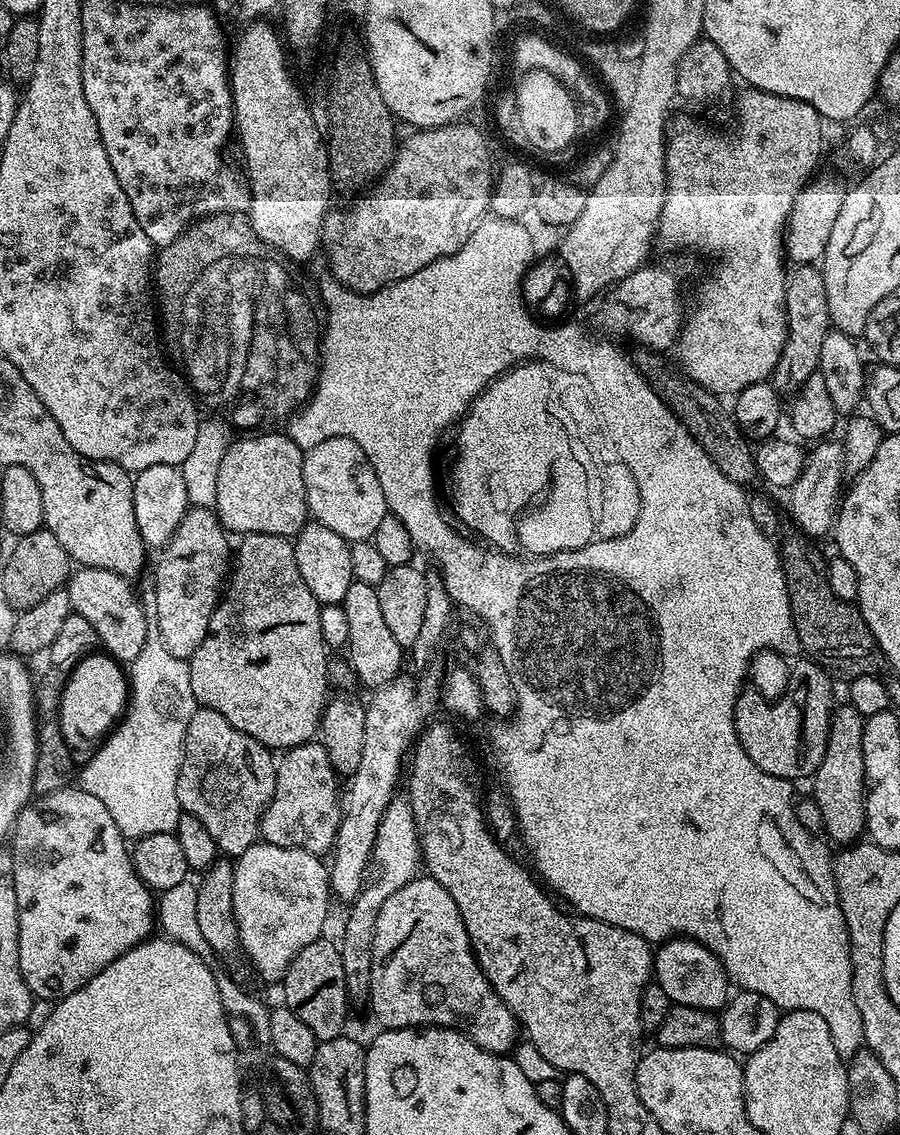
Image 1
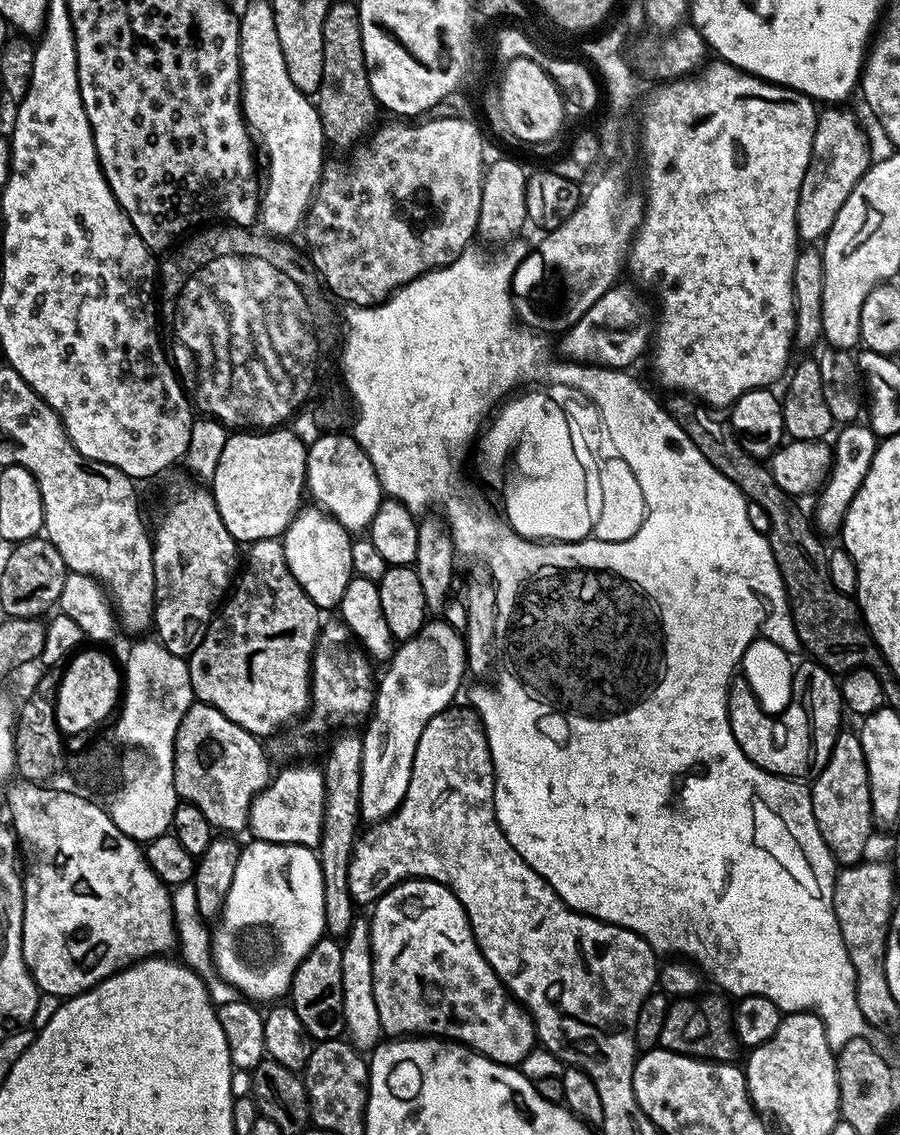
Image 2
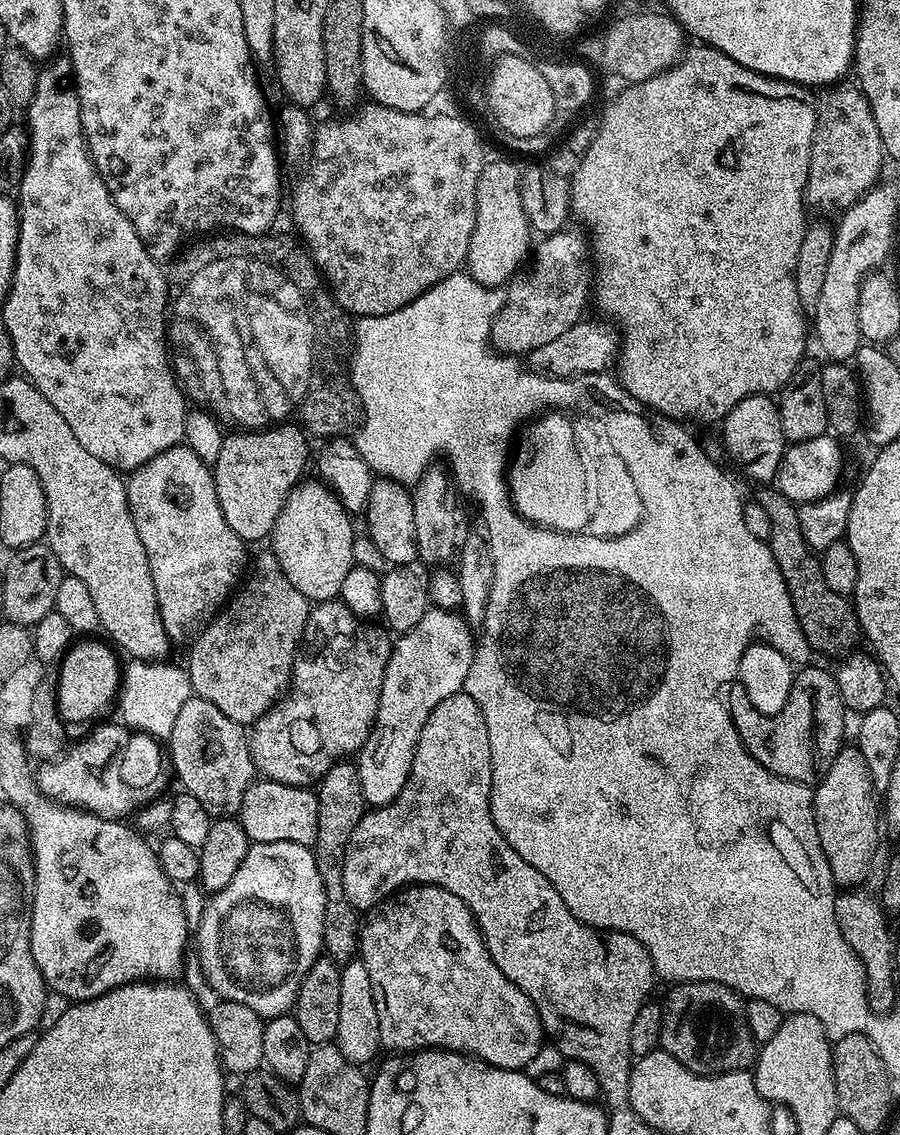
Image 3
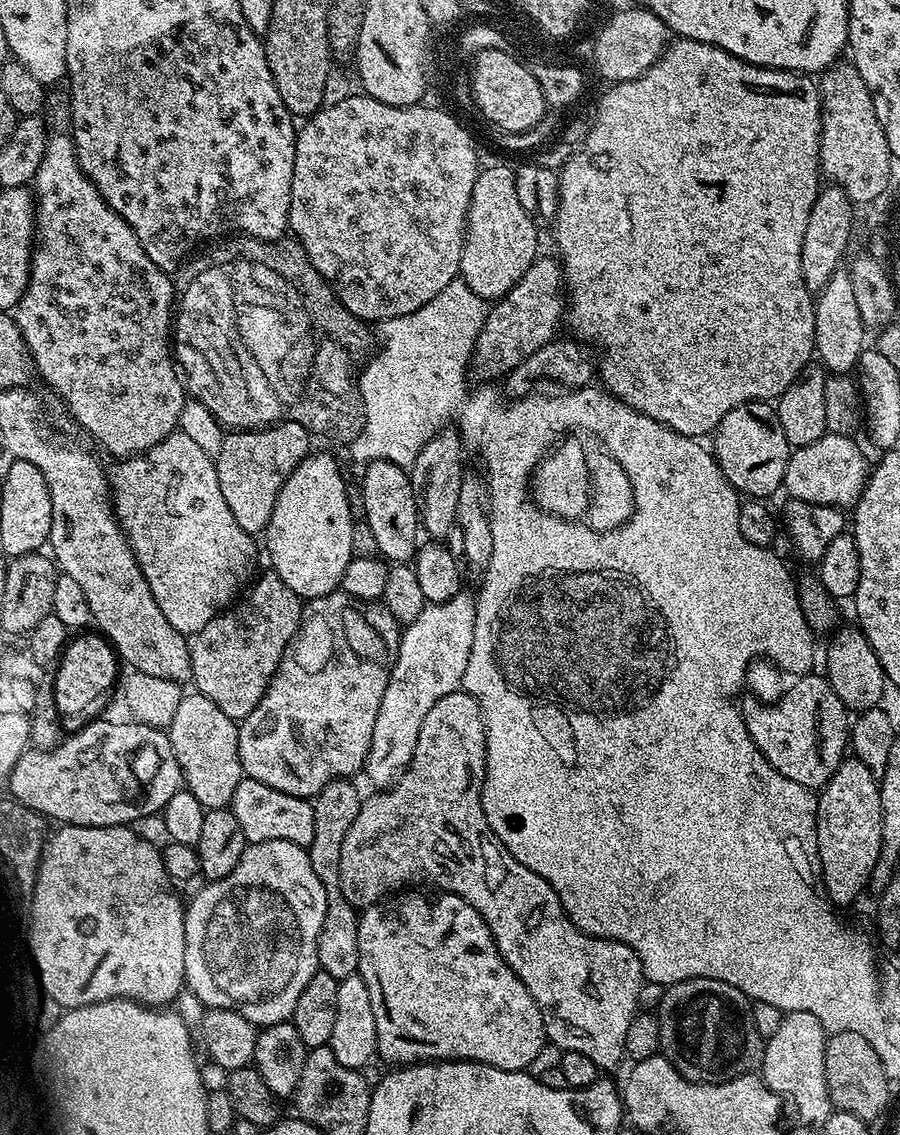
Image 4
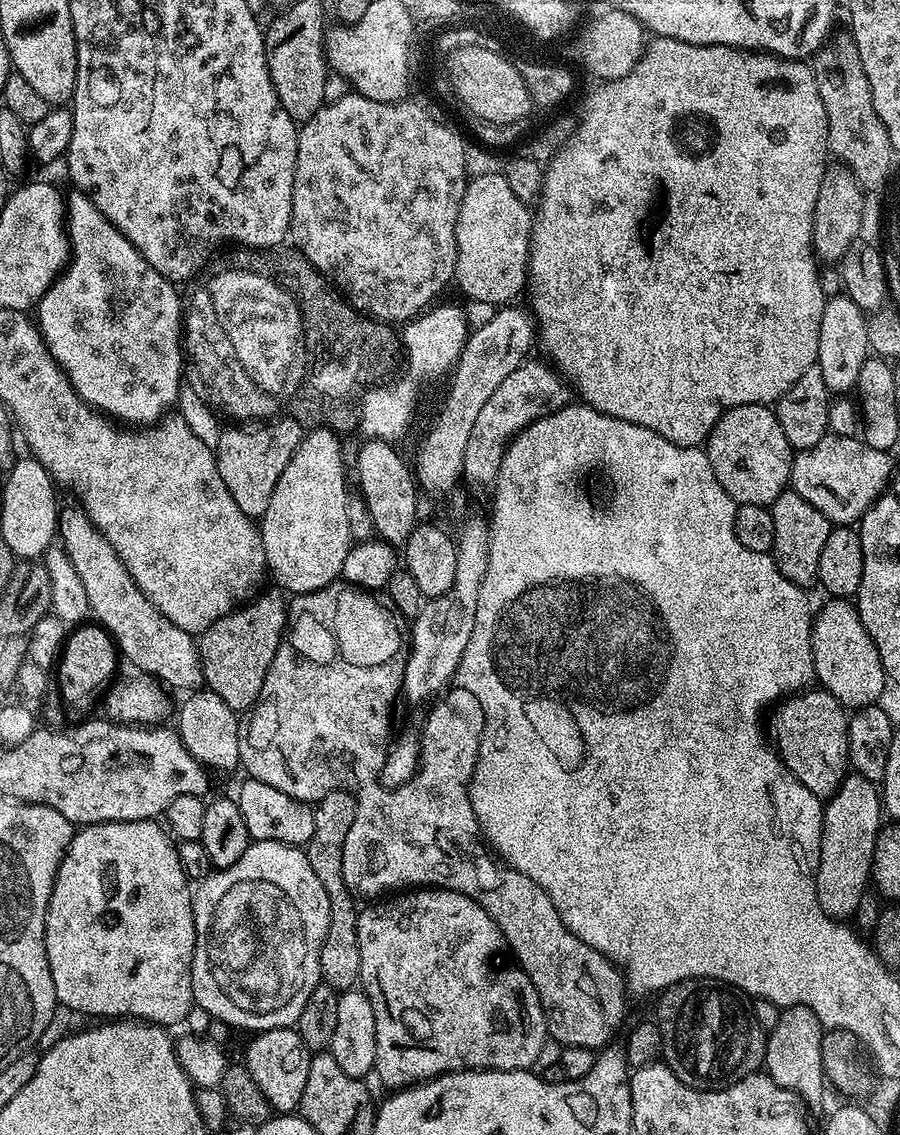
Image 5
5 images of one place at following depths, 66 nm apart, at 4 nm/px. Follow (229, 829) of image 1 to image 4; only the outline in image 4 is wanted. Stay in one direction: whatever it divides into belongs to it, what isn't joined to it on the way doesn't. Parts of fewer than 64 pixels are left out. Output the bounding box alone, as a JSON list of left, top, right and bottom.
[166,694,245,810]

